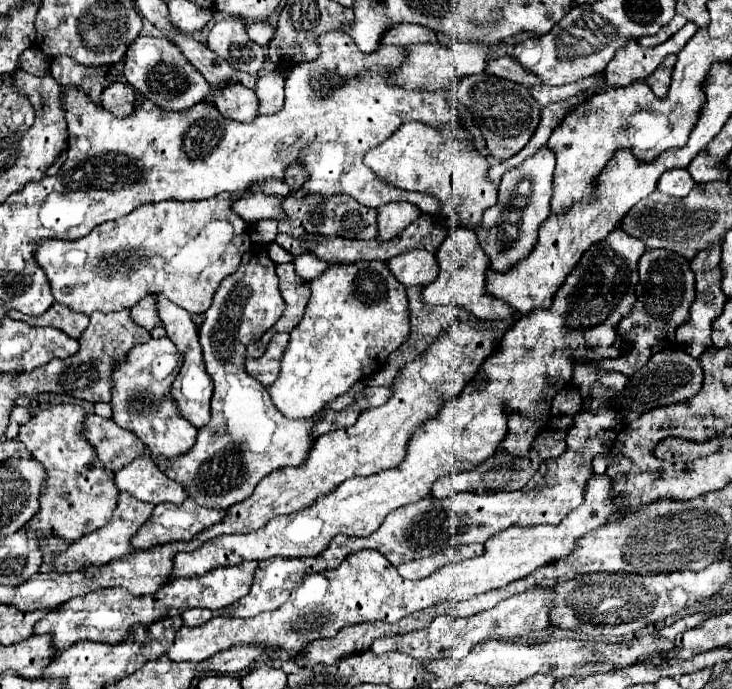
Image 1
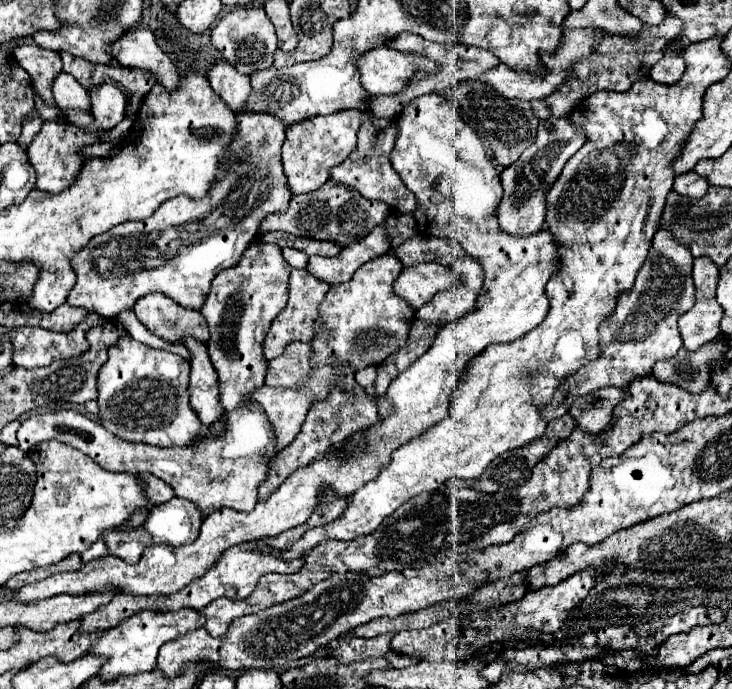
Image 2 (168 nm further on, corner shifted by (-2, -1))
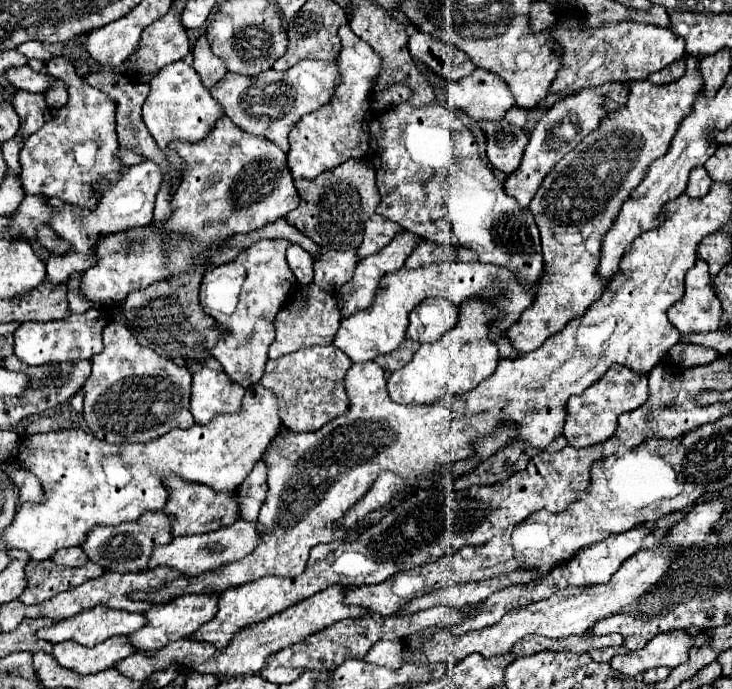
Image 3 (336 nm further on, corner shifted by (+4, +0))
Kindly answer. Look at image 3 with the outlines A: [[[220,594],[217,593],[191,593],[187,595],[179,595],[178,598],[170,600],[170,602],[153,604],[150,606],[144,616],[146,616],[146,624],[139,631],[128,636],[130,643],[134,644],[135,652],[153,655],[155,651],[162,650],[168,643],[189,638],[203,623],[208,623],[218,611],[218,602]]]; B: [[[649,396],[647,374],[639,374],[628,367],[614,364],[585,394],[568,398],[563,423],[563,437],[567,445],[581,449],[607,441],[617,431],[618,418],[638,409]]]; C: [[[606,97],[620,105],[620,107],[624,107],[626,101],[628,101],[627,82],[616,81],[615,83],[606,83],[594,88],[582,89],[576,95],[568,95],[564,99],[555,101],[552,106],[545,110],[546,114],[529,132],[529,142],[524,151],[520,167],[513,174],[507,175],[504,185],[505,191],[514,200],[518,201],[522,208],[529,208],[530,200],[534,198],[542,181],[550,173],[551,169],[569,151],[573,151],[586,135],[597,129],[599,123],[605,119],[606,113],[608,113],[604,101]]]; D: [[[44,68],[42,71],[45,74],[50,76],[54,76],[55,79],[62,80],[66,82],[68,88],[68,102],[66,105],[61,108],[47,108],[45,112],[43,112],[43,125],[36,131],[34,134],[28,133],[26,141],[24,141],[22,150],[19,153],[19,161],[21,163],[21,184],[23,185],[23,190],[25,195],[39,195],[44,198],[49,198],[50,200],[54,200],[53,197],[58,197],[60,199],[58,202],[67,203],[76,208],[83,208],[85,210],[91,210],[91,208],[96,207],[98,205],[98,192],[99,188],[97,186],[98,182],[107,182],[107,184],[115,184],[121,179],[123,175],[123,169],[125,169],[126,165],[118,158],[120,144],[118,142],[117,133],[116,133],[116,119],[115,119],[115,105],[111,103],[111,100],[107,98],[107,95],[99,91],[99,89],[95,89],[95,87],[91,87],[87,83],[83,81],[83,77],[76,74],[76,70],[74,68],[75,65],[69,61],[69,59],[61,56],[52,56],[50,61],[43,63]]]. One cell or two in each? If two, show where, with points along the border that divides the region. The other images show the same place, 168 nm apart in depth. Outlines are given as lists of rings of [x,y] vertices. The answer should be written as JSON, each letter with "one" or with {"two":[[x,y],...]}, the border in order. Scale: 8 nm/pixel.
{"A":"one","B":"one","C":"one","D":"one"}

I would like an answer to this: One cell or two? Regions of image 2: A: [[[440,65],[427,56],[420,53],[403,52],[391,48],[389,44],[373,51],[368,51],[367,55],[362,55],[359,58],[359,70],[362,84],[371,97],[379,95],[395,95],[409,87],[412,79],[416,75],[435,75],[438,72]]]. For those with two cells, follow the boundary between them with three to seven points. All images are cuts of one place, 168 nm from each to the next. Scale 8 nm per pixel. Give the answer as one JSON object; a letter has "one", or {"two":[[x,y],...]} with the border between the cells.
{"A":"one"}

